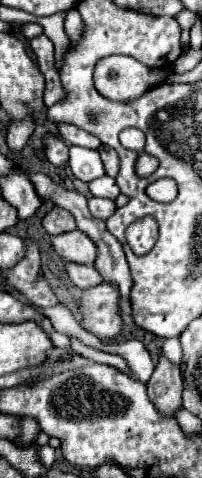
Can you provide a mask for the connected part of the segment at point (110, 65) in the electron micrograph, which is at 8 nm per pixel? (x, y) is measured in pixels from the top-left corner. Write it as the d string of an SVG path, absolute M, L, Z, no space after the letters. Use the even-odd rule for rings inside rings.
M112 55L96 64L94 86L104 98L128 104L174 73L172 68L148 68L132 57Z

